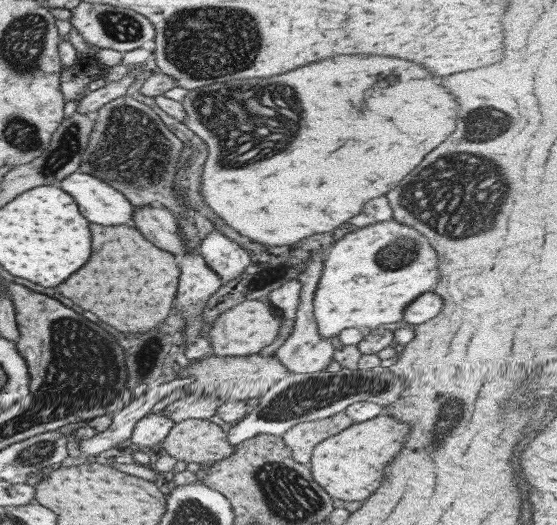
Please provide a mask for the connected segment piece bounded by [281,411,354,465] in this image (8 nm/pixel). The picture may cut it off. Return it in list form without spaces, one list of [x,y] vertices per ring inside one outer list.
[[[341,411],[322,419],[297,423],[281,437],[285,446],[291,449],[295,462],[305,465],[310,461],[313,447],[318,442],[331,435],[337,435],[353,423],[353,419]]]

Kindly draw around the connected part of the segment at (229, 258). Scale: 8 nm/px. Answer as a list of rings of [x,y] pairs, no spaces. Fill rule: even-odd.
[[[215,228],[200,241],[198,250],[207,266],[219,276],[221,285],[235,280],[235,276],[249,264],[247,252]]]

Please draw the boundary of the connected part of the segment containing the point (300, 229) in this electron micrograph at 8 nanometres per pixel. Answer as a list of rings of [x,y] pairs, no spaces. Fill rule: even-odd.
[[[339,56],[275,78],[208,84],[188,91],[180,103],[185,112],[182,123],[207,146],[199,184],[203,202],[237,234],[265,246],[291,246],[357,216],[367,200],[393,190],[429,150],[451,134],[457,112],[455,100],[423,68],[379,56]],[[293,90],[299,110],[295,134]]]

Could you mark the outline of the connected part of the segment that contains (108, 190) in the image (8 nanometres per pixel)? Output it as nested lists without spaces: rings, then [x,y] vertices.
[[[76,171],[69,174],[57,186],[77,200],[75,203],[79,206],[79,212],[89,222],[101,226],[125,224],[133,228],[133,205],[101,180]]]

